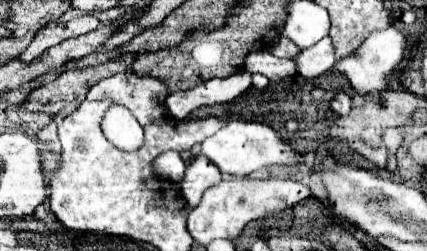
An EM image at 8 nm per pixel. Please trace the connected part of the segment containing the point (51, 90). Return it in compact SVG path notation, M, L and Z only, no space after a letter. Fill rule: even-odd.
M129 53L125 57L117 57L117 61L105 61L101 65L93 65L89 69L65 69L65 73L59 73L55 81L51 83L45 83L37 89L31 91L27 103L25 103L25 109L27 111L41 111L41 113L47 113L47 115L59 115L59 117L67 117L71 115L85 99L85 93L89 91L91 85L95 85L97 81L105 79L105 77L111 77L119 71L125 71L133 61L137 59L137 53ZM29 103L35 103L35 105L43 105L43 107L29 107Z

